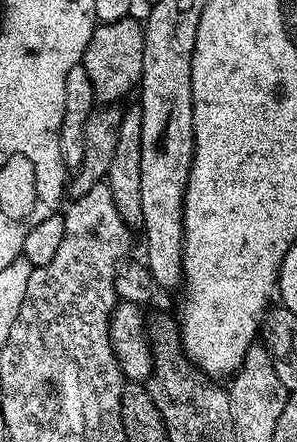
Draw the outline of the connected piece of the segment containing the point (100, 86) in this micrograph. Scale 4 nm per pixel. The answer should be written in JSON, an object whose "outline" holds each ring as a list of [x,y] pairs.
{"outline":[[[125,17],[114,22],[102,22],[93,28],[93,35],[85,49],[83,65],[91,76],[94,99],[101,104],[117,104],[141,85],[143,72],[143,44],[145,27],[137,19]]]}

